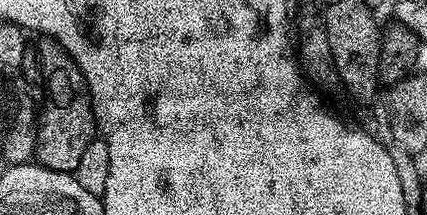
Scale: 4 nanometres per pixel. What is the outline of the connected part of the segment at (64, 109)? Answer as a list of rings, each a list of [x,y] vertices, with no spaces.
[[[42,36],[39,41],[36,51],[38,60],[42,63],[46,105],[43,106],[42,112],[40,108],[40,115],[36,120],[38,139],[34,145],[34,155],[37,163],[41,164],[43,168],[72,174],[76,170],[76,166],[80,166],[80,157],[83,156],[84,150],[88,150],[88,146],[96,139],[96,121],[94,108],[90,105],[90,91],[86,89],[86,79],[80,66],[76,66],[76,62],[68,54],[68,50],[64,50],[64,46],[60,46],[58,40],[52,39],[51,36]]]

